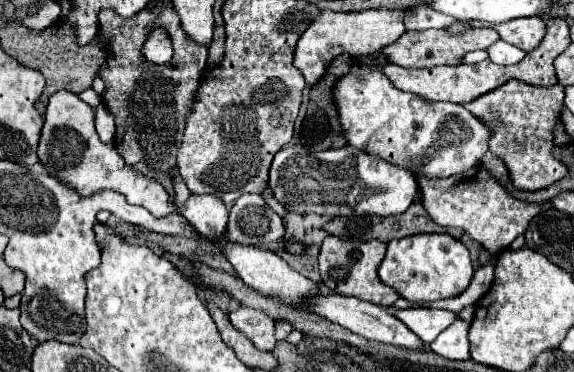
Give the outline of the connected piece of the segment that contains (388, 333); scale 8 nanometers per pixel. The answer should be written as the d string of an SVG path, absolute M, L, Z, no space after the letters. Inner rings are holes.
M325 292L321 294L319 298L311 300L311 306L309 306L315 314L367 338L367 340L377 340L377 342L383 342L383 344L393 344L393 346L401 346L401 348L411 348L411 350L423 350L425 344L421 342L421 338L417 338L417 334L413 334L401 320L397 320L395 316L391 316L383 306L375 306L375 304L369 304L369 302L363 302L363 300L357 300L357 298L345 298L345 296L339 296L339 294L333 294L333 292Z

